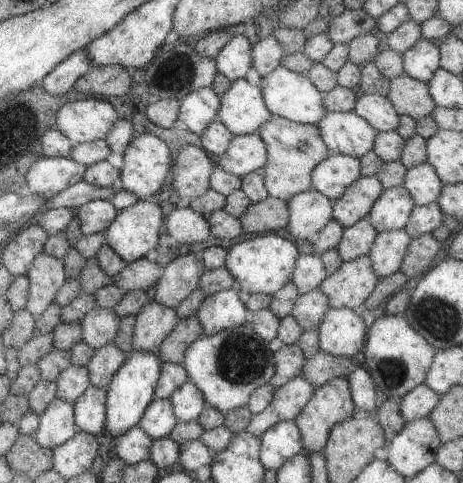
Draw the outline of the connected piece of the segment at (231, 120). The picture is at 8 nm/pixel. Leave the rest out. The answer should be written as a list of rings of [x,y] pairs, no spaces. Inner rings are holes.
[[[238,79],[219,96],[215,120],[221,122],[231,135],[249,135],[272,115],[266,110],[259,86]]]

